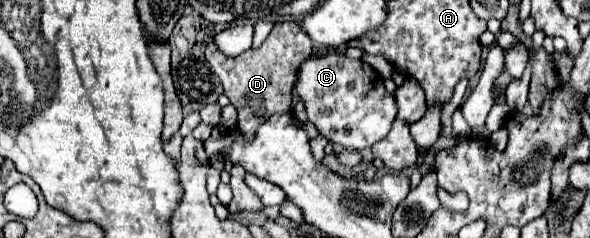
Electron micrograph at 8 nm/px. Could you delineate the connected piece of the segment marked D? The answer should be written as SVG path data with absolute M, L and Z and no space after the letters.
M278 21L266 41L256 49L248 49L236 57L226 57L224 53L220 53L214 39L210 39L204 55L214 73L220 77L224 85L224 95L238 111L240 131L244 131L246 137L254 137L256 125L266 121L266 117L278 111L292 111L290 77L294 77L294 65L298 65L298 61L306 61L306 57L312 55L312 41L302 33L302 29L298 29L296 21Z

